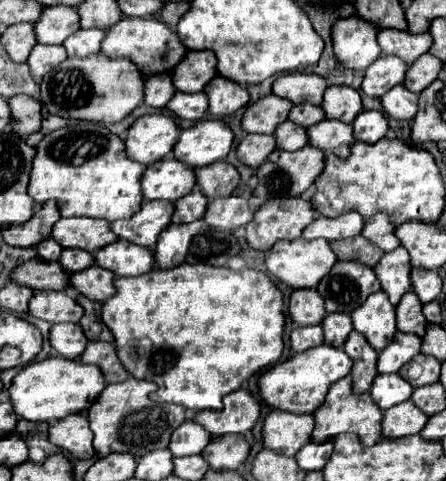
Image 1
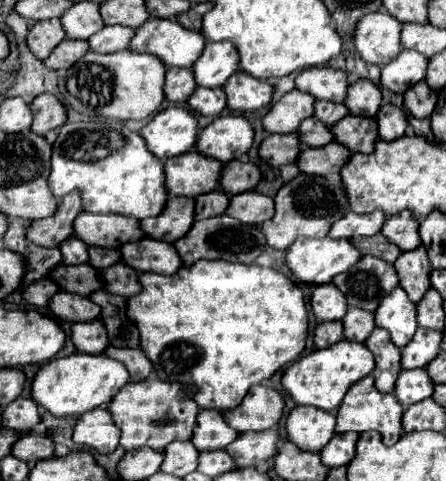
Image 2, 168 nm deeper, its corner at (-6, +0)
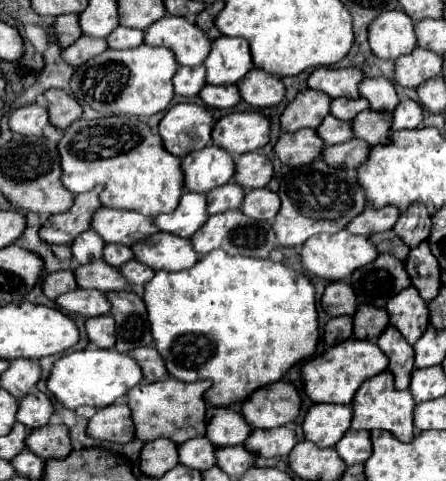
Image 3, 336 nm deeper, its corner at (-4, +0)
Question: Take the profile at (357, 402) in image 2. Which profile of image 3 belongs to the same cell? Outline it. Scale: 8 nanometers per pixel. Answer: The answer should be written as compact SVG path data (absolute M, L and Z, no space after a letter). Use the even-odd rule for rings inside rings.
M381 372L369 380L365 380L365 384L361 384L361 388L355 392L353 402L353 430L387 430L391 432L397 440L401 442L409 442L415 434L413 428L413 408L415 408L415 400L407 390L395 390L393 388L393 376L391 372Z

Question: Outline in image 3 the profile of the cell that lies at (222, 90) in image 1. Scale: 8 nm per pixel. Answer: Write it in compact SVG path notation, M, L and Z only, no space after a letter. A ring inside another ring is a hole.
M259 68L249 70L237 82L237 88L241 92L241 98L253 108L277 106L285 98L285 88L283 88L281 80Z

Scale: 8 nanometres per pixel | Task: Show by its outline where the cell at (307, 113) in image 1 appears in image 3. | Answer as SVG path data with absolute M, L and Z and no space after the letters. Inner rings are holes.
M335 98L331 102L331 116L339 120L353 120L361 110L367 110L369 104L363 98L349 100L349 98Z

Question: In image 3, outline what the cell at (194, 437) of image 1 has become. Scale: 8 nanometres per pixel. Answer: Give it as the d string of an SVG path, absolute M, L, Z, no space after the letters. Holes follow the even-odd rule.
M207 408L207 440L221 448L221 446L237 446L249 434L249 424L243 420L241 412L235 408Z

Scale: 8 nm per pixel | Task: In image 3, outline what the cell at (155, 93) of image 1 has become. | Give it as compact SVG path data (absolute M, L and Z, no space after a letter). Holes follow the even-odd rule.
M181 66L173 76L173 86L175 86L175 94L179 96L197 96L205 86L205 68Z

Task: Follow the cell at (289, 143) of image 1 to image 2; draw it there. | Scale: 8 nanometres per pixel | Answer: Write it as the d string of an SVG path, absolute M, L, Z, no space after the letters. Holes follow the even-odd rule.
M307 118L303 120L301 128L299 128L299 138L305 146L311 146L311 148L319 148L319 146L325 146L329 142L333 142L333 132L327 124L323 124L321 120L317 118Z

